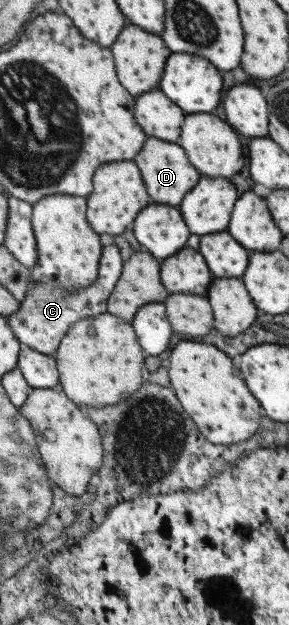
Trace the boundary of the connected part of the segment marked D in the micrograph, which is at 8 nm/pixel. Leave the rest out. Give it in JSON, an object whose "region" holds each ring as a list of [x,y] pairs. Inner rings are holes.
{"region":[[[148,138],[146,144],[142,146],[140,154],[134,158],[134,162],[138,164],[148,196],[154,202],[160,204],[170,204],[170,206],[178,206],[184,198],[184,194],[196,186],[200,172],[188,162],[184,150],[178,144],[170,144],[170,142],[162,142],[158,138]]]}

